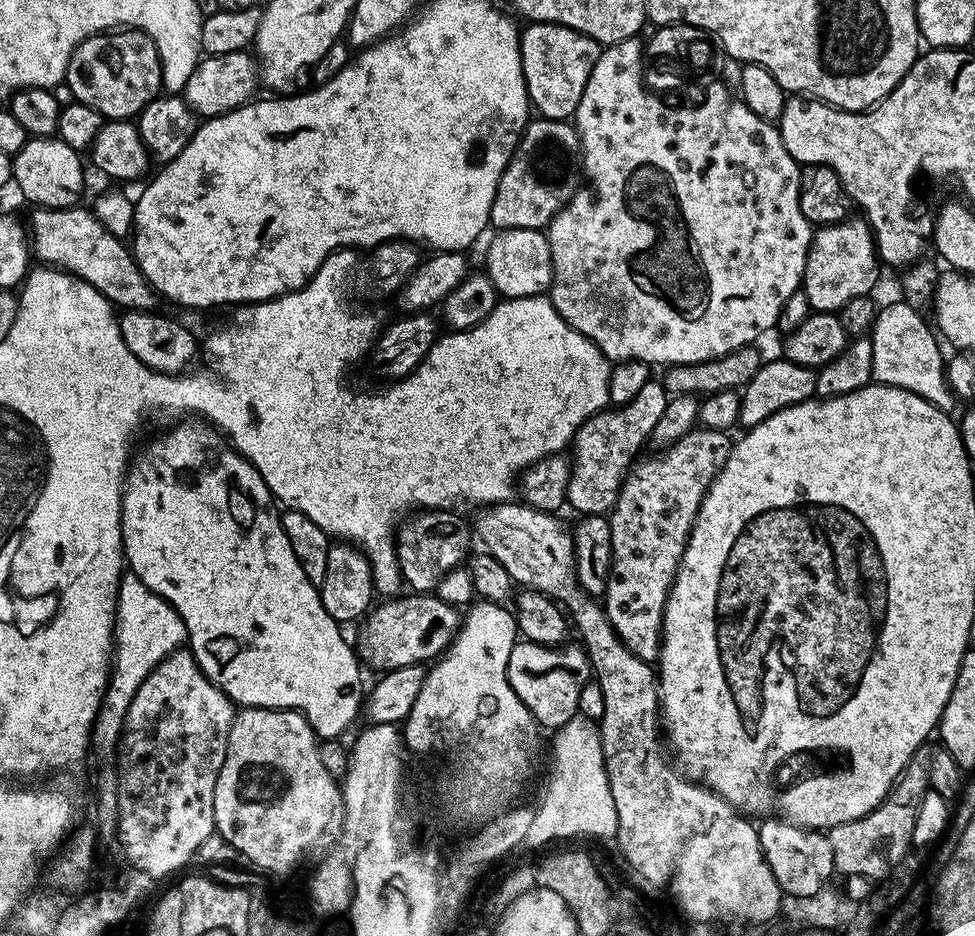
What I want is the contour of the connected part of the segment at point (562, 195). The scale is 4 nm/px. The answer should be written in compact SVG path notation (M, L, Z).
M541 118L529 119L524 126L524 133L520 136L520 141L516 144L514 154L510 158L510 162L506 166L506 170L502 174L502 178L498 182L498 190L494 194L494 206L492 207L492 218L490 221L491 227L496 230L503 230L506 228L539 228L541 230L547 229L548 223L552 221L558 214L558 210L562 210L566 206L566 202L571 196L576 193L578 187L578 177L582 172L582 153L580 151L580 139L576 133L575 123L567 120L545 120Z

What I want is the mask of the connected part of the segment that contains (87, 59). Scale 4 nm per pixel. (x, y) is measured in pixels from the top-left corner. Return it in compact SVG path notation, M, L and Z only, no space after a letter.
M137 28L109 30L83 40L68 63L66 81L76 102L98 110L108 120L132 120L161 95L162 70L154 42Z

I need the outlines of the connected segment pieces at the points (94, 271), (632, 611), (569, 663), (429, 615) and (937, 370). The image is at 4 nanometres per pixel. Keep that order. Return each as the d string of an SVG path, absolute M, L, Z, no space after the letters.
M36 208L30 224L30 248L41 265L70 272L94 286L120 310L151 312L157 307L158 293L142 274L131 247L121 237L109 232L95 211L74 208Z
M703 426L691 428L682 438L678 438L678 442L652 454L656 456L645 455L637 459L624 477L624 485L620 488L618 498L608 516L612 565L608 574L608 585L602 597L602 607L622 646L638 658L649 662L660 659L660 641L664 630L664 607L668 601L668 591L672 589L680 559L686 550L689 529L702 506L702 498L722 470L722 466L726 466L726 458L730 458L734 443L733 437L730 437L728 432L710 430Z
M518 642L514 650L510 650L510 686L514 694L518 694L518 698L522 698L524 705L532 711L536 723L545 729L557 730L577 716L580 711L578 698L582 694L582 686L589 683L589 680L588 654L579 643L568 642L563 646L549 646Z
M435 594L404 595L385 599L388 600L385 604L377 603L363 617L359 625L360 637L354 640L354 648L367 667L369 664L372 668L387 670L435 661L443 656L444 649L459 632L462 612L457 605L442 602Z
M905 302L888 304L885 308L883 305L877 311L870 333L874 350L872 379L878 384L910 390L918 394L918 398L926 398L926 402L930 402L938 410L952 414L955 413L956 404L958 405L958 397L948 384L946 356L940 353L941 341L933 325L929 321L928 325L924 317L923 311L912 309Z

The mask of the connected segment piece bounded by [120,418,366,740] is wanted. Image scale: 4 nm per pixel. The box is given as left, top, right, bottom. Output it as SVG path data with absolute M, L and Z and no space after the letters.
M184 418L172 428L172 432L165 434L161 440L152 440L140 453L131 457L128 471L124 478L124 495L120 497L120 529L122 530L122 542L124 543L124 559L126 568L131 575L136 576L154 594L158 594L182 618L182 622L188 631L187 643L190 645L192 656L198 662L198 666L227 694L233 705L244 708L279 708L281 710L295 710L307 718L317 737L324 740L334 740L343 737L344 731L351 726L362 712L362 701L366 692L356 683L360 680L361 661L354 651L353 645L344 641L340 633L341 625L330 614L326 614L326 606L322 606L322 598L317 585L302 574L302 566L298 566L298 558L294 558L294 550L290 550L290 538L286 538L286 530L280 521L281 513L272 509L274 497L272 491L266 486L262 474L245 458L236 451L228 442L227 436L213 428L203 418Z

